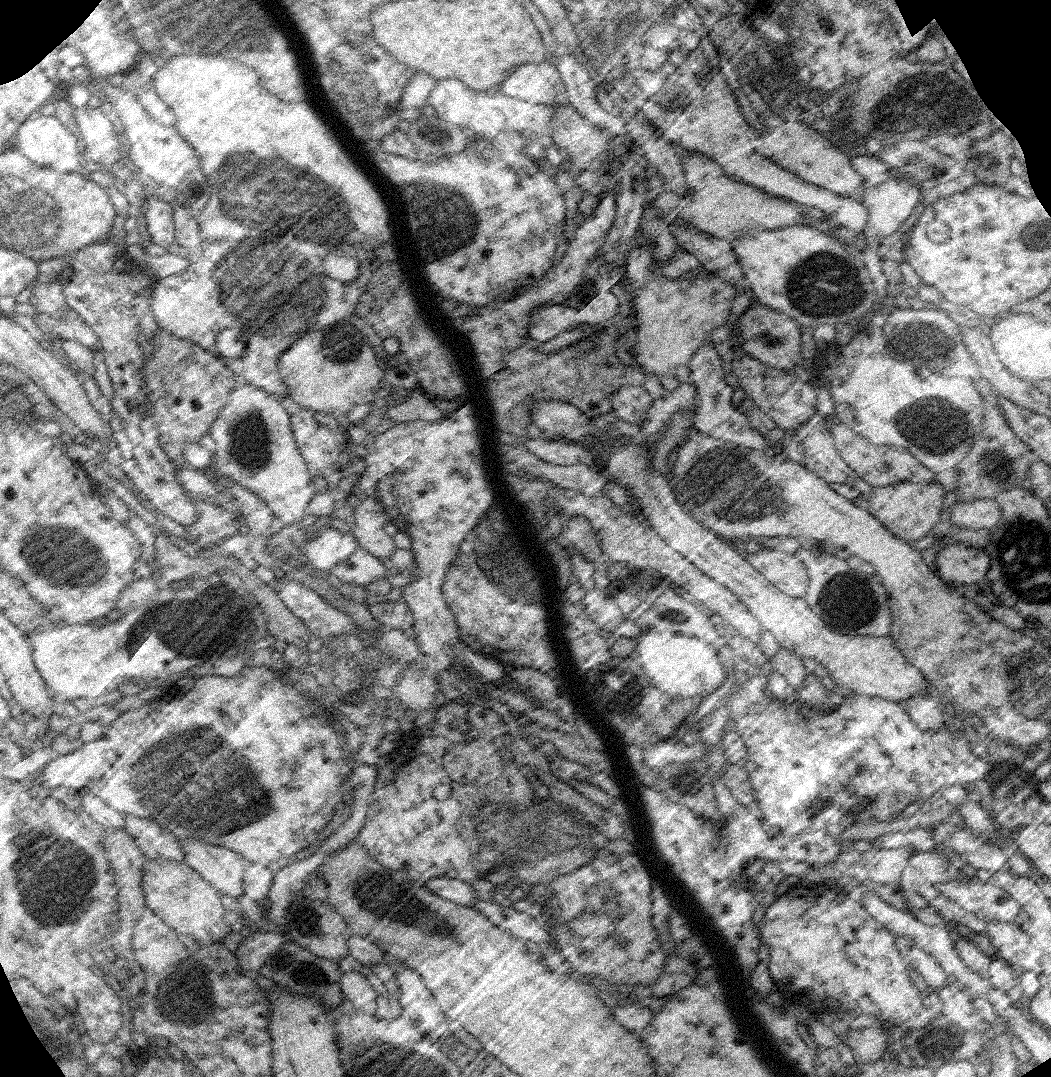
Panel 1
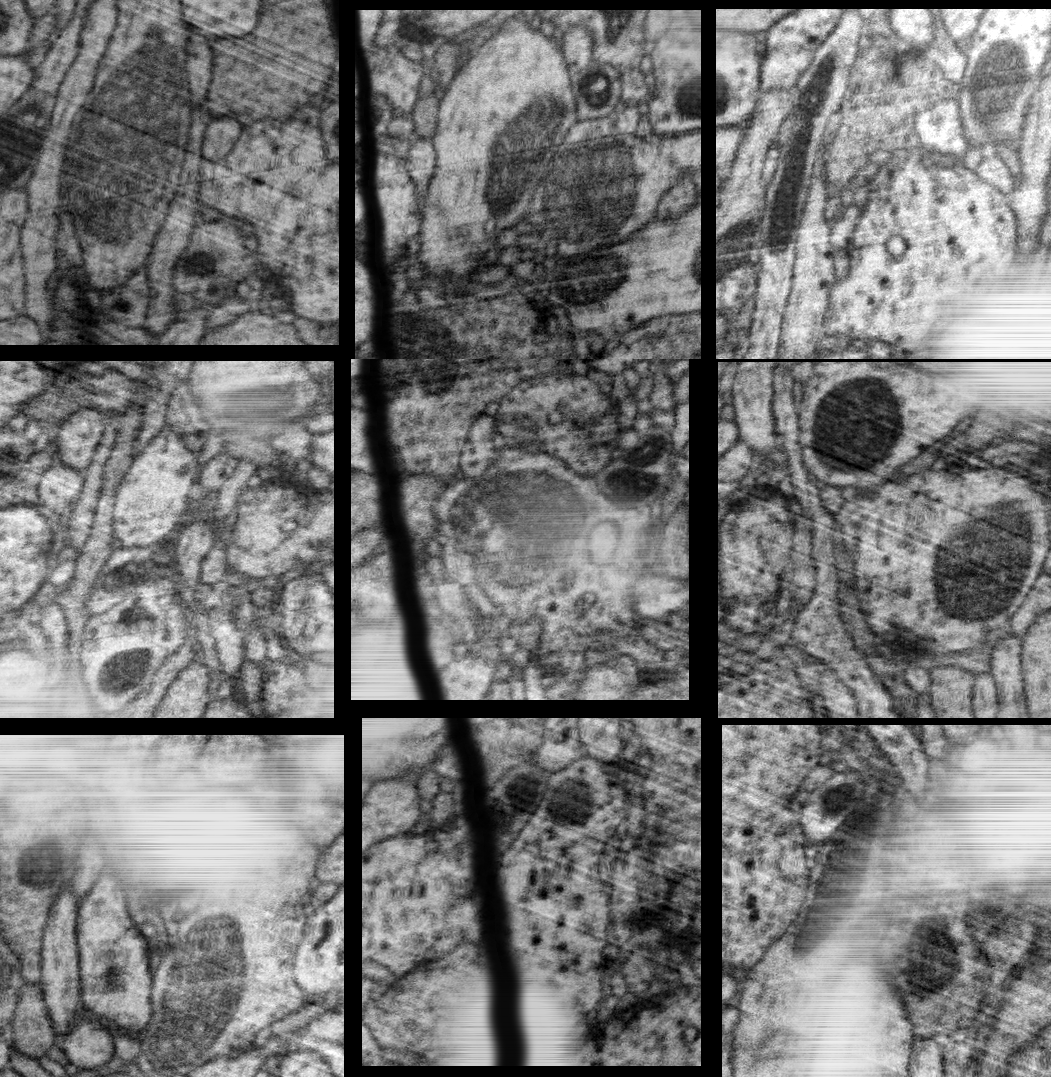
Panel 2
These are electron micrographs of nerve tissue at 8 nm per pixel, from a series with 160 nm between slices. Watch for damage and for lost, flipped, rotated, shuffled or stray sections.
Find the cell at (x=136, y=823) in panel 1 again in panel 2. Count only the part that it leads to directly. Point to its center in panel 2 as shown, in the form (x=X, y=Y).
(x=1043, y=598)

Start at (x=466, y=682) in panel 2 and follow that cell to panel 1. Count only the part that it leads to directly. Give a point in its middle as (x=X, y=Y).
(x=688, y=666)

